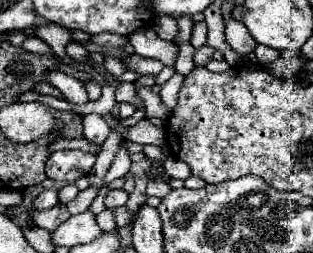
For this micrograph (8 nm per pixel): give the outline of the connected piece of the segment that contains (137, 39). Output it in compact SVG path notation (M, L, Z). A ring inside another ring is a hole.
M141 29L141 31L133 32L129 36L129 42L136 54L163 61L167 67L175 65L177 47L173 43L163 41L153 29Z

